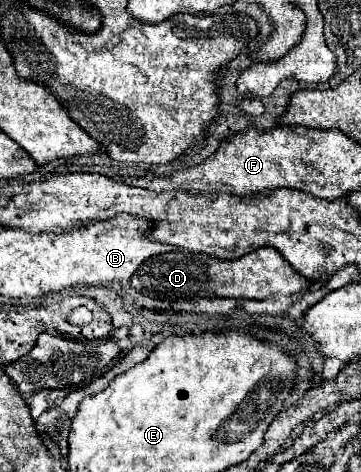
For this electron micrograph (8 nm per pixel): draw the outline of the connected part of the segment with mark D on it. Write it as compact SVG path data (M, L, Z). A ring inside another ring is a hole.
M260 247L240 259L222 261L204 253L176 251L150 257L130 279L132 289L156 299L198 299L198 297L232 297L232 299L266 299L274 293L294 295L310 285L298 275L288 261L272 247Z

